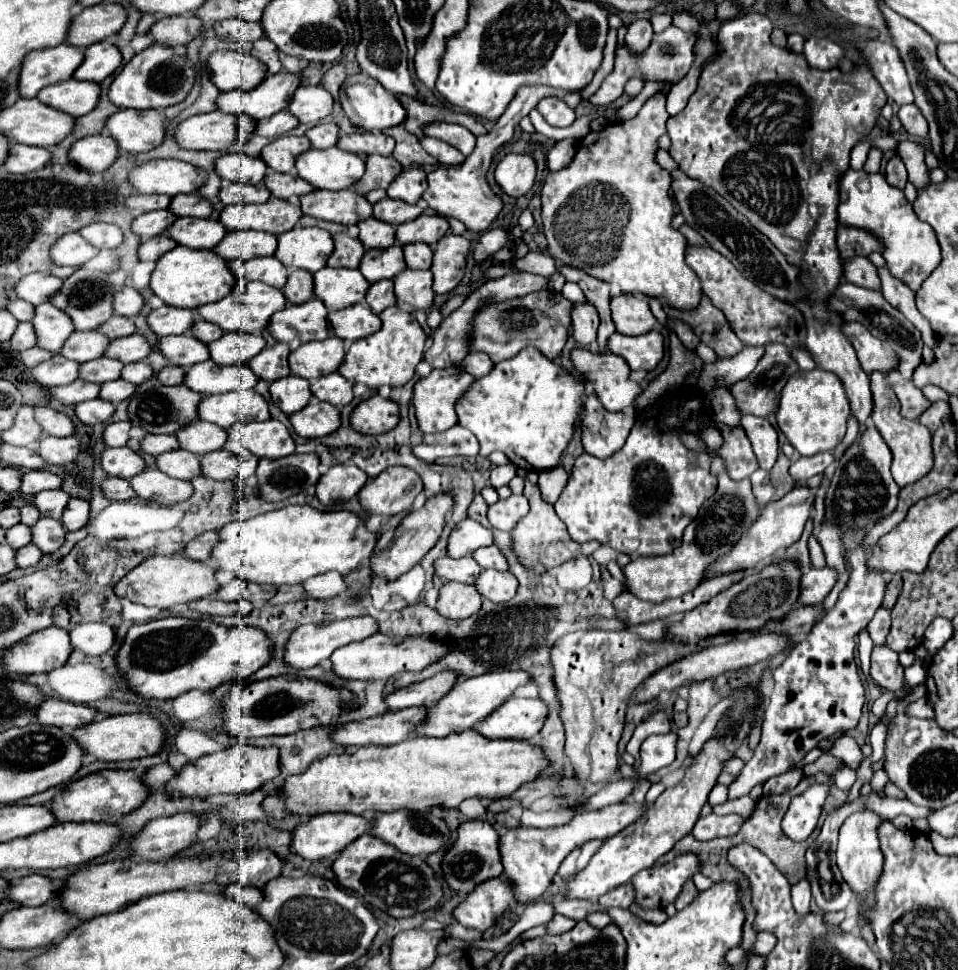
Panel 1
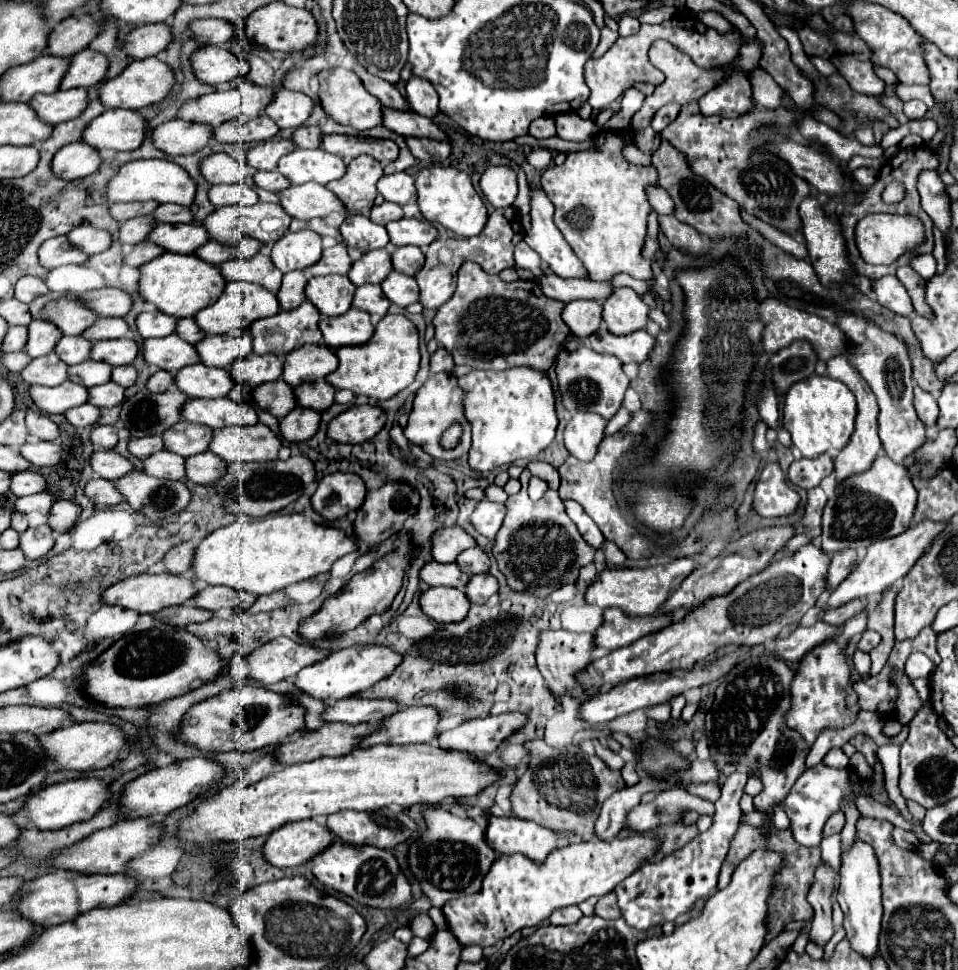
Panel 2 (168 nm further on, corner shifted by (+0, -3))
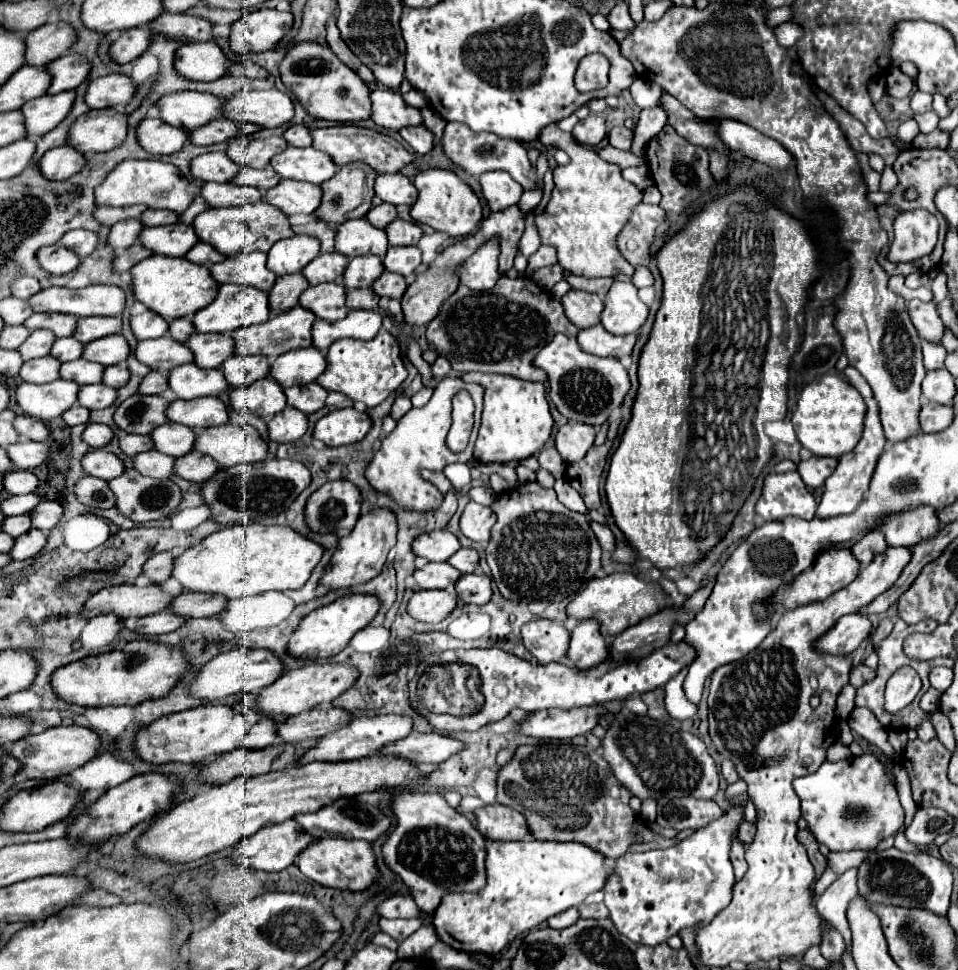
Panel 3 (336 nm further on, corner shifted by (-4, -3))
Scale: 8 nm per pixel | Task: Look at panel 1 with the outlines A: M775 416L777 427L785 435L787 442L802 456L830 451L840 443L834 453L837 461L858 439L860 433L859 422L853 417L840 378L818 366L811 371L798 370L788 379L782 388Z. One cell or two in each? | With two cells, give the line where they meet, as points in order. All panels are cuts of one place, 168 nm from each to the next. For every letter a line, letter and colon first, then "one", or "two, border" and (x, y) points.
A: two, border (851, 414), (845, 421), (846, 430), (841, 443)

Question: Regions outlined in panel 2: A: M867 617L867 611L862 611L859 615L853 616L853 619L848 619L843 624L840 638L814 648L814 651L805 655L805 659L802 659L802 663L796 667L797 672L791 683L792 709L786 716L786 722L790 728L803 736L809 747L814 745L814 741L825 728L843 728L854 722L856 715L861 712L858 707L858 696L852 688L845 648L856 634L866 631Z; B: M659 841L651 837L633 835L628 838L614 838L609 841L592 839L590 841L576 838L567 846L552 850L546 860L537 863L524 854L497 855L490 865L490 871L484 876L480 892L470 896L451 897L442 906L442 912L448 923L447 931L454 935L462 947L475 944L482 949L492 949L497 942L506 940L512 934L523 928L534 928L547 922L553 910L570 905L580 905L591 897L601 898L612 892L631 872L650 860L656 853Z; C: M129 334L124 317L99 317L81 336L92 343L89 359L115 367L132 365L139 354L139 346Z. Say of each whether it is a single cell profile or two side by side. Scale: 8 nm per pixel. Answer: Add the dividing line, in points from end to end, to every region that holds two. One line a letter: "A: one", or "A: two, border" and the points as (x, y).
A: one
B: one
C: two, border (128, 336), (102, 339), (92, 343)

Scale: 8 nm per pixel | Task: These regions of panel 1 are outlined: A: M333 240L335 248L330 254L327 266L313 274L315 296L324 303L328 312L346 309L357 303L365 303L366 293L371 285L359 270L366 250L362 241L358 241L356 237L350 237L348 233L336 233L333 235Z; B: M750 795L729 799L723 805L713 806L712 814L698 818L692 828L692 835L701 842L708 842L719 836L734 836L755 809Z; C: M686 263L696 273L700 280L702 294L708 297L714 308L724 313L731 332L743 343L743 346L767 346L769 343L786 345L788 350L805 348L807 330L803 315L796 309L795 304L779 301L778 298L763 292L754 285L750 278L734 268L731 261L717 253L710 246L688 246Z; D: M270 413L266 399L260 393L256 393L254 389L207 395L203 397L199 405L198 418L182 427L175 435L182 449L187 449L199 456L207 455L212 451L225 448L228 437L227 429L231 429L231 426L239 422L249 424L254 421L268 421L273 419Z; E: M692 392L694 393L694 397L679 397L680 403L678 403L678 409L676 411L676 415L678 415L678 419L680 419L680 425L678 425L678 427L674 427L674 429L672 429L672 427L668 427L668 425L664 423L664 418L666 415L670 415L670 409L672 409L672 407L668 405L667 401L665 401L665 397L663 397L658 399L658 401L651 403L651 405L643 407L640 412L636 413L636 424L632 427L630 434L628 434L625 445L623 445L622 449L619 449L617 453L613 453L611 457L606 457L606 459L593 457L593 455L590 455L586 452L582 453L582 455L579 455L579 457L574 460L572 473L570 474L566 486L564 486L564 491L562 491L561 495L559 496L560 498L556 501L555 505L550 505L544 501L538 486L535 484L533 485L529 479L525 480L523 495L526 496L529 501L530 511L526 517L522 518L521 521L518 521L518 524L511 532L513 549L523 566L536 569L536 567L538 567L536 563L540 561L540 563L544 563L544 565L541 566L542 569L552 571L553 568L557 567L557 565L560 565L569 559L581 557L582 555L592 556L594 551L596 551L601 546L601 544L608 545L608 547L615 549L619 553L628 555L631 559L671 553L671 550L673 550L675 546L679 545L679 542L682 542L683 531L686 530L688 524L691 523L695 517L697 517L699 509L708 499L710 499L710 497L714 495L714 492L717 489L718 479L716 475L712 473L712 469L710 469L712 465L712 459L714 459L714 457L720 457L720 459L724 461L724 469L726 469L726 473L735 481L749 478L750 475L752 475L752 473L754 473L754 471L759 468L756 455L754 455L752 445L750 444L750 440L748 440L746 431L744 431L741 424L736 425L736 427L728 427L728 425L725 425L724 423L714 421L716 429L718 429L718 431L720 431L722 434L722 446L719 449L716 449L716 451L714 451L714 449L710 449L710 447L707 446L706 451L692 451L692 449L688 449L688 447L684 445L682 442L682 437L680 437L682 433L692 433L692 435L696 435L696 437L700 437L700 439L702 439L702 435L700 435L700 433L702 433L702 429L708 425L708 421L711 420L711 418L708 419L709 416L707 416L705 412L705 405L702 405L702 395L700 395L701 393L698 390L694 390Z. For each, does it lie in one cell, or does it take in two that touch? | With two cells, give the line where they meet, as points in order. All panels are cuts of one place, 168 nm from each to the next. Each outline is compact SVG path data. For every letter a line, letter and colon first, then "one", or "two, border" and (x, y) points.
A: two, border (327, 266), (343, 266), (358, 268)
B: two, border (713, 811), (719, 815), (734, 813), (744, 818)
C: one
D: two, border (198, 418), (200, 417), (218, 424), (226, 430)
E: two, border (553, 505), (555, 513), (565, 525), (567, 533), (576, 542), (595, 539), (600, 544)

